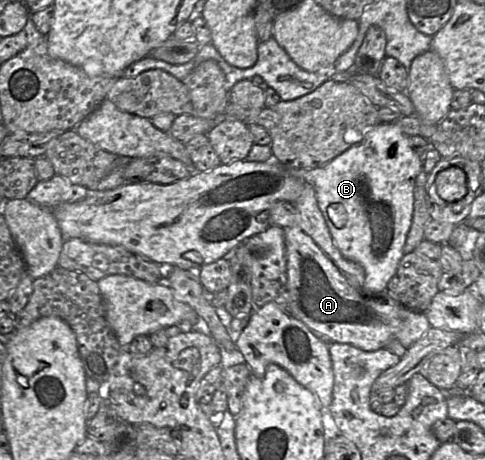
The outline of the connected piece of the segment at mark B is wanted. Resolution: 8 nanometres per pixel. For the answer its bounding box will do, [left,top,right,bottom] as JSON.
[286,123,422,293]

